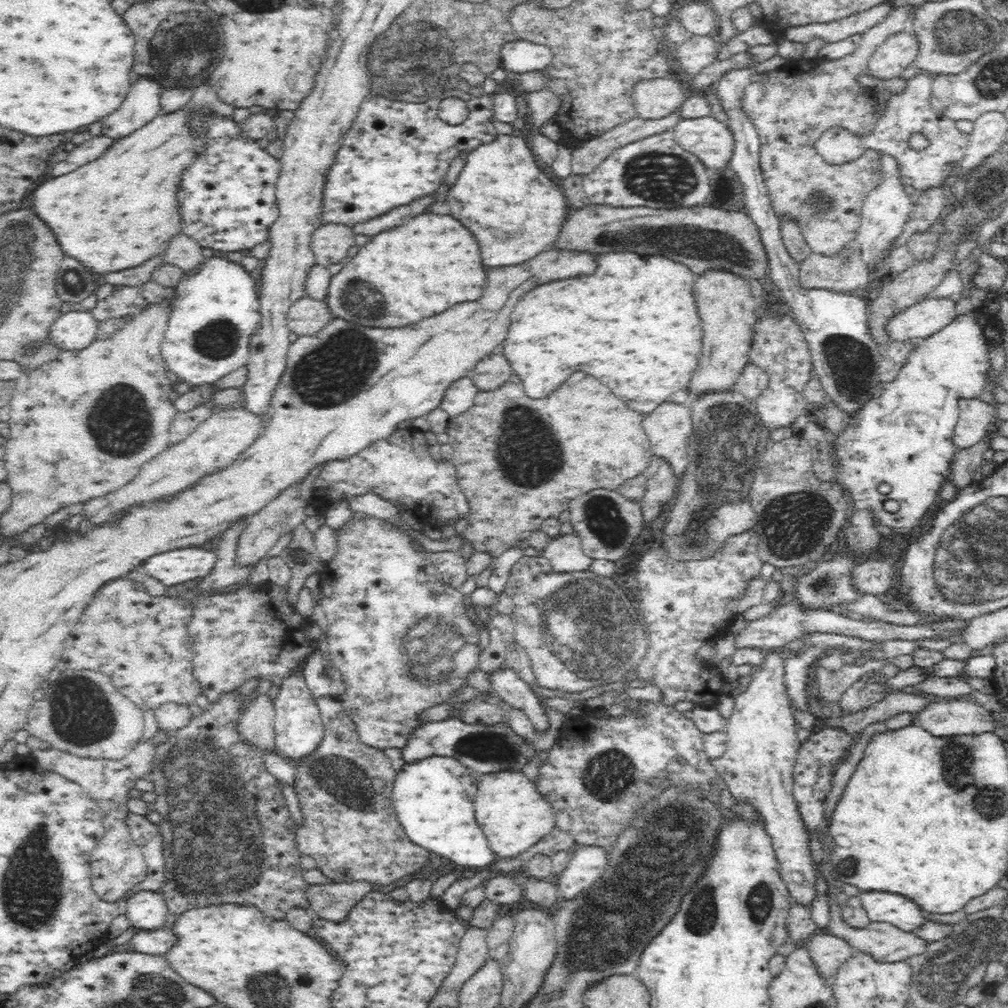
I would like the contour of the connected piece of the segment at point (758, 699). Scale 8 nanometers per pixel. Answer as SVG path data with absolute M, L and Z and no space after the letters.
M768 650L766 659L762 660L758 667L759 669L750 673L751 679L746 690L734 697L734 713L724 730L727 733L725 753L719 759L710 761L725 780L731 797L753 806L755 814L761 816L761 824L770 835L778 859L778 872L789 890L792 901L809 907L816 898L816 865L810 853L810 833L800 817L793 795L793 766L801 743L796 735L798 725L792 716L791 702L785 686L783 651Z

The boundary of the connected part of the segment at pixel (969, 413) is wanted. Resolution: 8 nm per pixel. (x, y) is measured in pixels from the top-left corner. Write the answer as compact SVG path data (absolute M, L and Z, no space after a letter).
M974 398L961 399L958 406L959 417L951 439L960 450L985 440L988 426L996 421L996 404Z

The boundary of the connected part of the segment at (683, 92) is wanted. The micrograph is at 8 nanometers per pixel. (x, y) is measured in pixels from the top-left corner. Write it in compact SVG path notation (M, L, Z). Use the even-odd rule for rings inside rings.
M676 78L641 80L633 88L633 107L637 117L661 120L685 104L689 92Z

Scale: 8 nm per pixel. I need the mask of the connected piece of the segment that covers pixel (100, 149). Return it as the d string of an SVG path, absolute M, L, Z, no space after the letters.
M101 134L100 136L96 136L96 138L92 138L92 140L88 140L88 142L84 142L84 144L80 144L80 146L76 146L68 154L66 160L54 164L50 172L52 176L50 177L64 176L64 174L68 174L68 172L72 172L72 170L77 170L80 166L88 164L88 162L93 162L96 158L100 158L115 141L115 139L106 138L106 136Z

